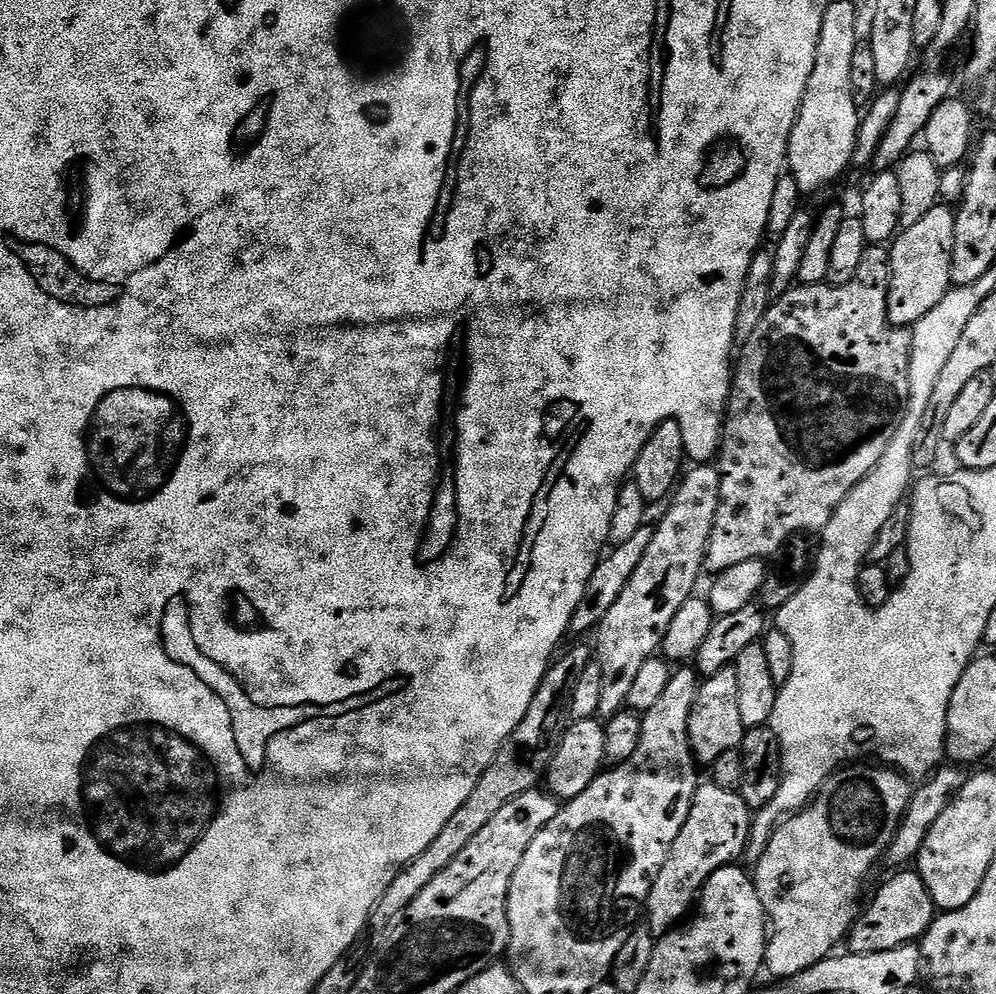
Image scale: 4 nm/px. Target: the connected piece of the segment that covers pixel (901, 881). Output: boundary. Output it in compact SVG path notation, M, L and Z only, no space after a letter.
M900 870L876 892L872 905L865 907L856 917L851 932L846 937L848 952L870 954L882 950L894 950L903 944L919 941L938 915L935 902L930 898L919 871Z

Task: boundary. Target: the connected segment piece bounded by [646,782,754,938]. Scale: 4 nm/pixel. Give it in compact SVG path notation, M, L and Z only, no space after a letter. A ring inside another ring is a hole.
M711 782L701 783L697 787L694 802L690 802L690 814L686 814L686 822L682 830L678 830L678 838L674 838L674 846L670 846L670 854L666 854L666 862L658 878L654 878L654 886L650 886L646 905L646 927L653 936L659 938L673 931L697 907L700 892L704 889L704 884L710 878L710 874L735 865L739 861L736 859L747 853L748 840L752 836L753 819L753 809L746 806L739 791L722 790L722 786Z

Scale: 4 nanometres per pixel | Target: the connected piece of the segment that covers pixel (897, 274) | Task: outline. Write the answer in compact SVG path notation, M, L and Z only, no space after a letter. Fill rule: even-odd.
M941 202L929 210L914 226L903 229L891 241L892 273L888 283L888 320L897 328L916 324L953 287L950 262L954 254L954 222L956 213L947 203Z

